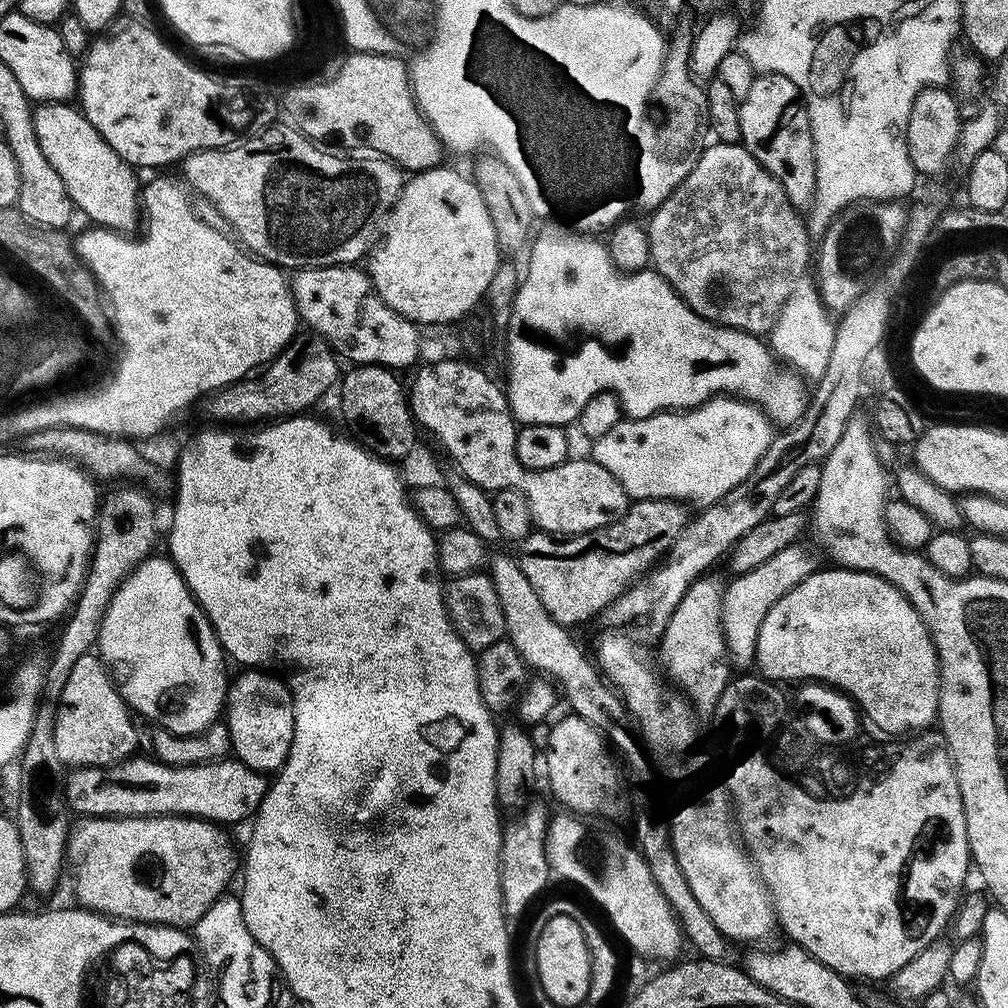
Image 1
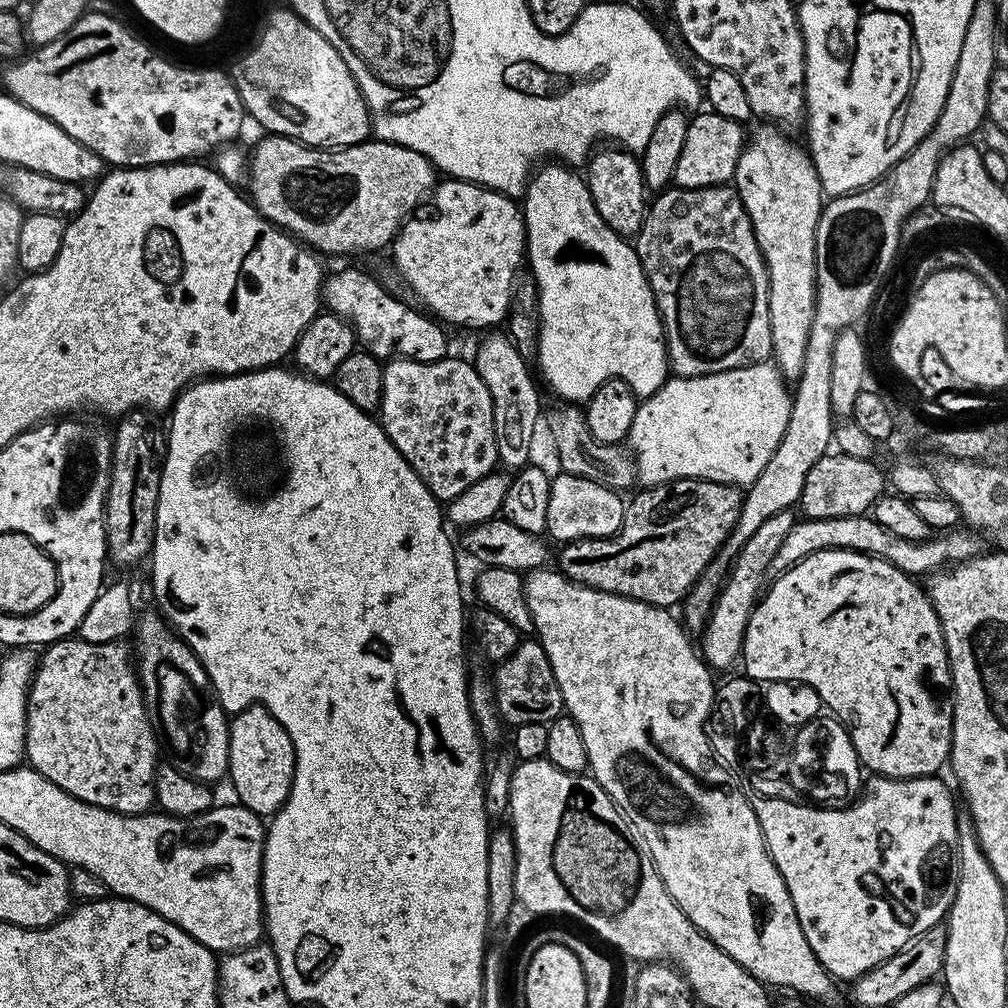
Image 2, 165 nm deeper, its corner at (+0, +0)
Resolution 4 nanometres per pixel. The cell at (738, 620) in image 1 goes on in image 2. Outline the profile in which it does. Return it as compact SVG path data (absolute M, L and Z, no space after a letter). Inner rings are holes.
M871 515L847 516L846 518L800 518L786 536L785 542L769 564L769 573L789 572L798 562L818 554L822 550L841 548L847 552L861 552L867 556L876 556L879 560L889 560L898 570L907 572L913 578L924 578L933 572L939 572L945 566L963 564L965 560L977 555L977 537L971 531L952 530L947 534L936 534L927 540L907 540L898 538L886 530Z

